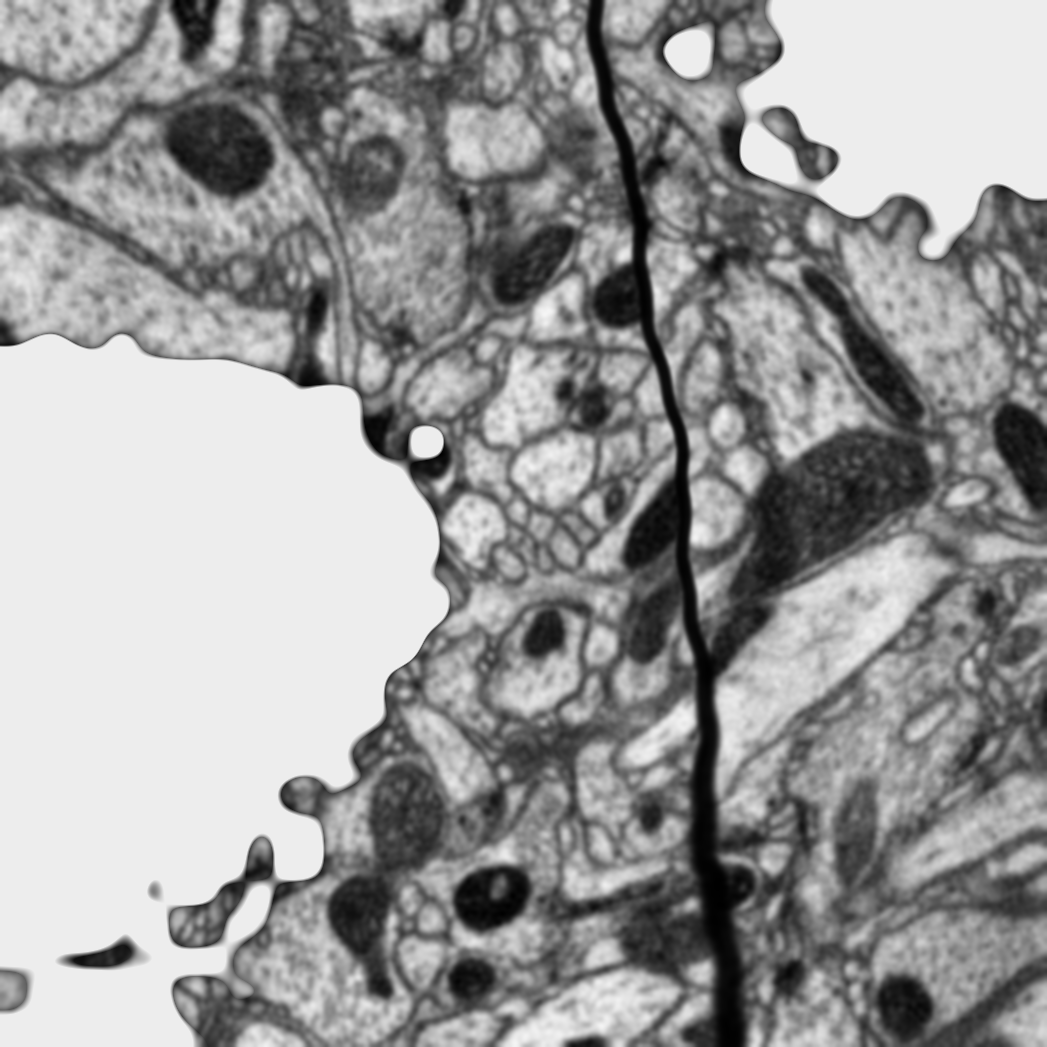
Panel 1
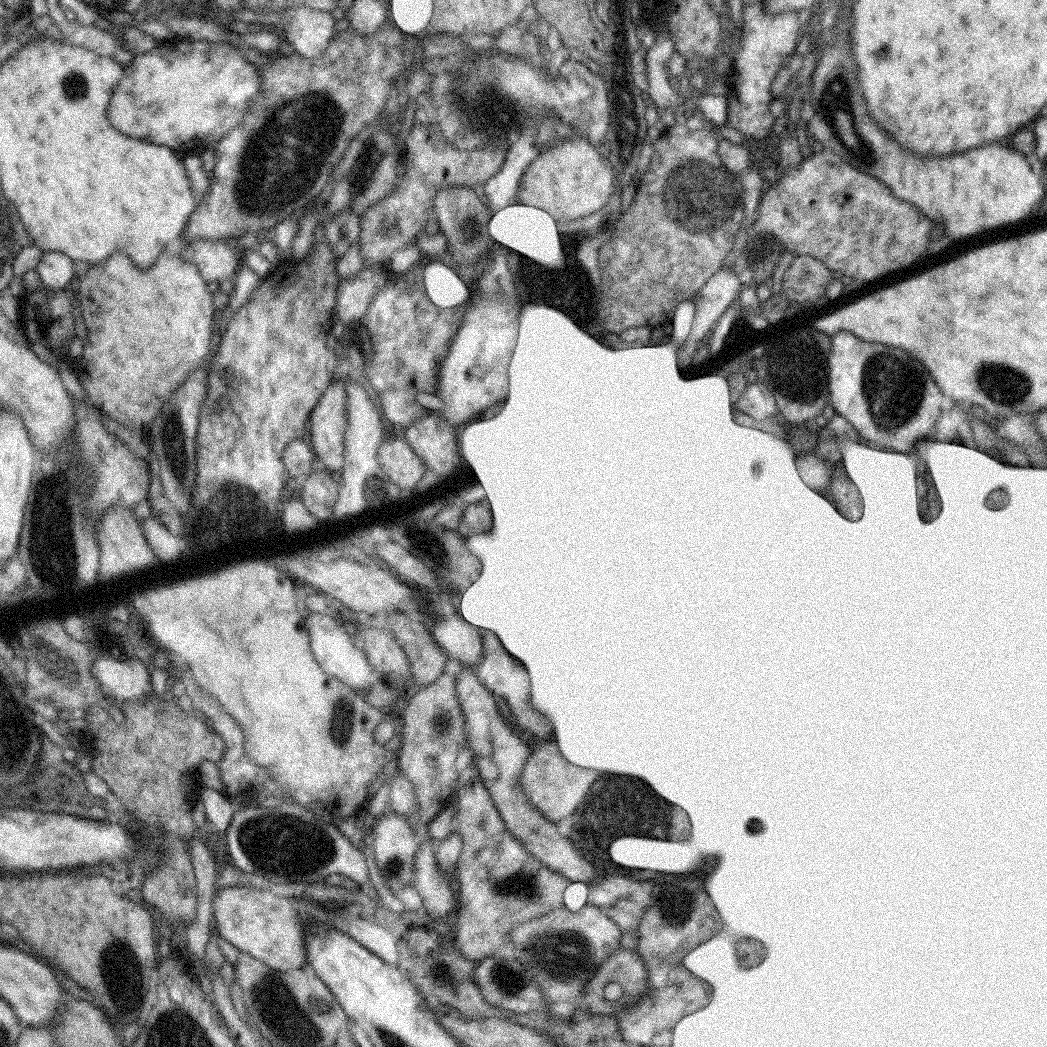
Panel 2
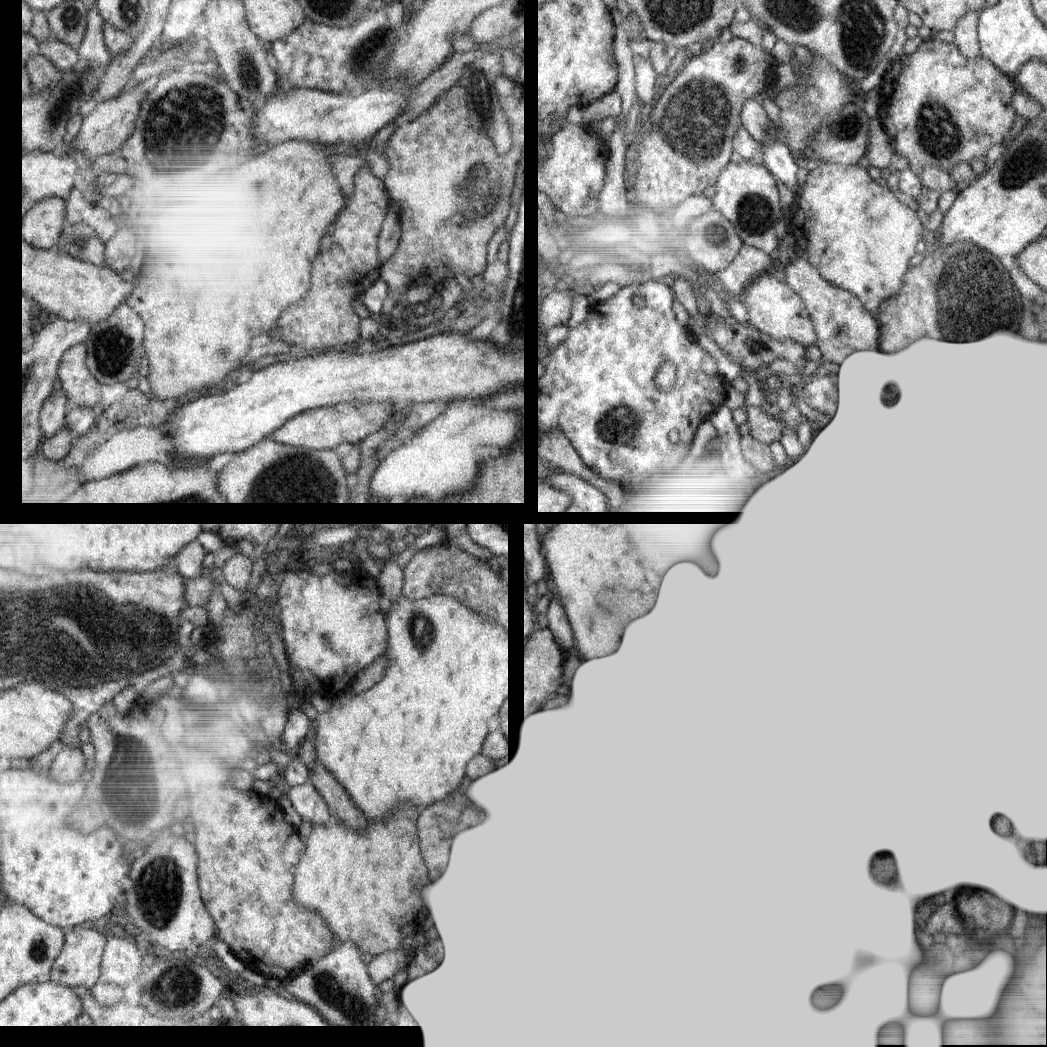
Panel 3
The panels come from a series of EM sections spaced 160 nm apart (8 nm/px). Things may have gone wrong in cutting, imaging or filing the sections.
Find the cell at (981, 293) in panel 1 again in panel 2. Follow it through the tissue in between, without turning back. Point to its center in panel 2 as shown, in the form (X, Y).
(54, 271)

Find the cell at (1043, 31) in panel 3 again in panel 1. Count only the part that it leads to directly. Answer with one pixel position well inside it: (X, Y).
(474, 524)

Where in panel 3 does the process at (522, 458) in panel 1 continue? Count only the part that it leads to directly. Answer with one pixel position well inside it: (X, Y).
(38, 1014)

